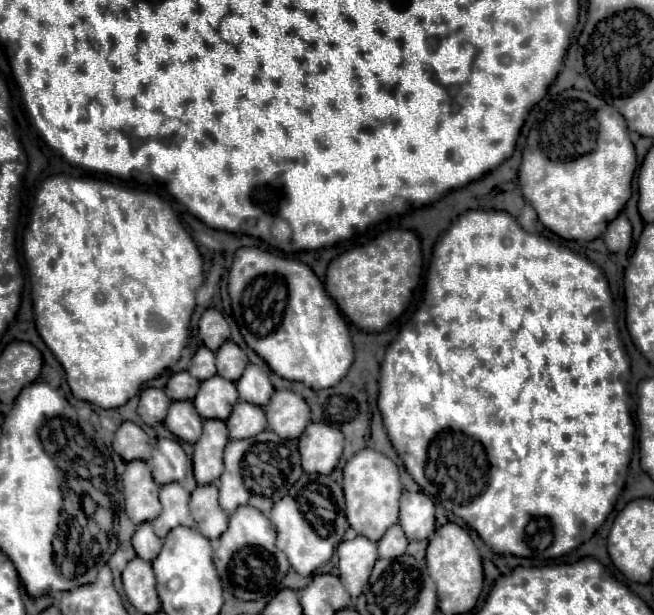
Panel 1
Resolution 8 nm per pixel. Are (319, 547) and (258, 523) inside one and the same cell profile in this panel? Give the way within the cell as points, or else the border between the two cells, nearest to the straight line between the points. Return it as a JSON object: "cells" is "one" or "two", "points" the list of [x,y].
{"cells":"two","points":[[268,516],[276,529],[276,548],[284,552],[284,554],[286,554],[291,569]]}

